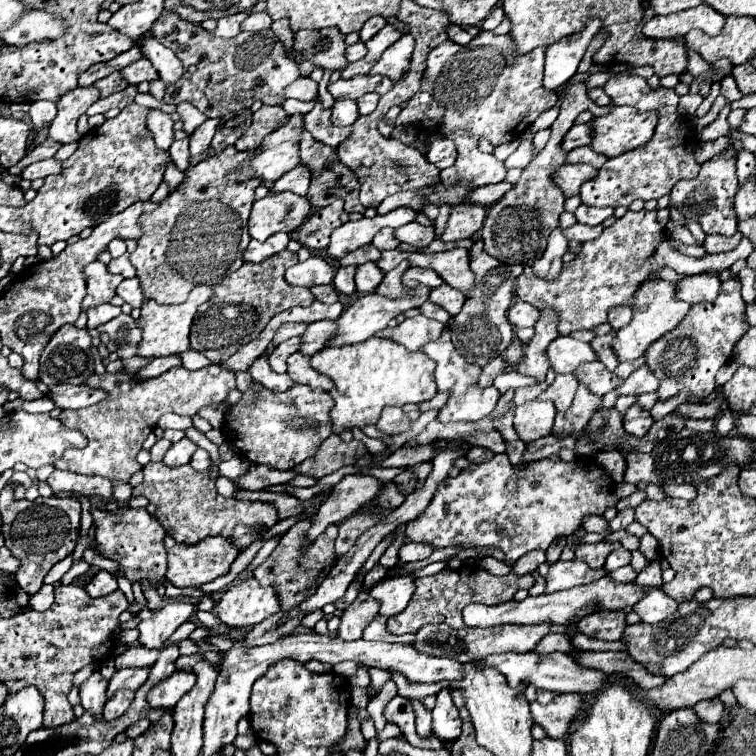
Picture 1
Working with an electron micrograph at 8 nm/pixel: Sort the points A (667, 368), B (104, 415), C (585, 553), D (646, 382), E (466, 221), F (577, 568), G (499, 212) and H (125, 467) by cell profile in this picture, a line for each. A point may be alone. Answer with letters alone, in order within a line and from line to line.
A
B H
C
D
E
F
G

